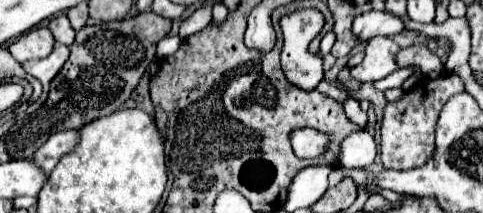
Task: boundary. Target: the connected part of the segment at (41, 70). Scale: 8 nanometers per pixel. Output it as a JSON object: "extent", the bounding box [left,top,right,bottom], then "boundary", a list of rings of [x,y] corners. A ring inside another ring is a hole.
{"extent":[22,45,68,99],"boundary":[[[56,45],[54,51],[44,57],[44,59],[36,59],[36,61],[26,61],[22,67],[26,73],[34,73],[34,77],[40,77],[42,79],[42,85],[44,85],[44,93],[42,97],[46,99],[46,93],[48,93],[48,85],[52,81],[52,77],[60,71],[60,67],[66,63],[68,59],[68,47],[64,45]]]}

